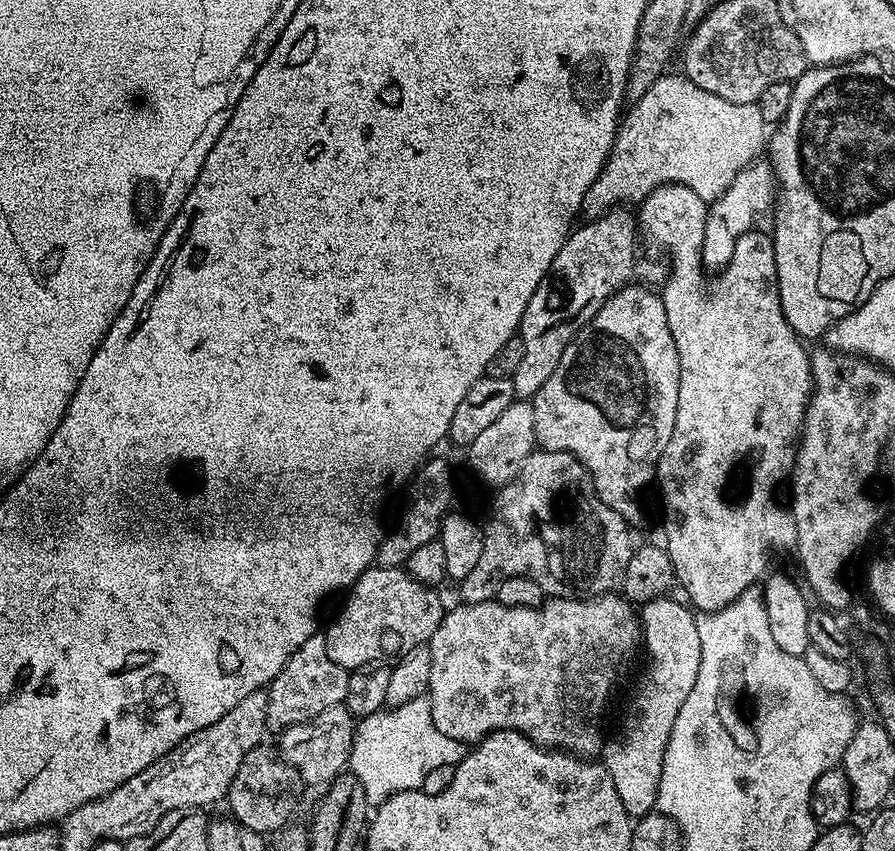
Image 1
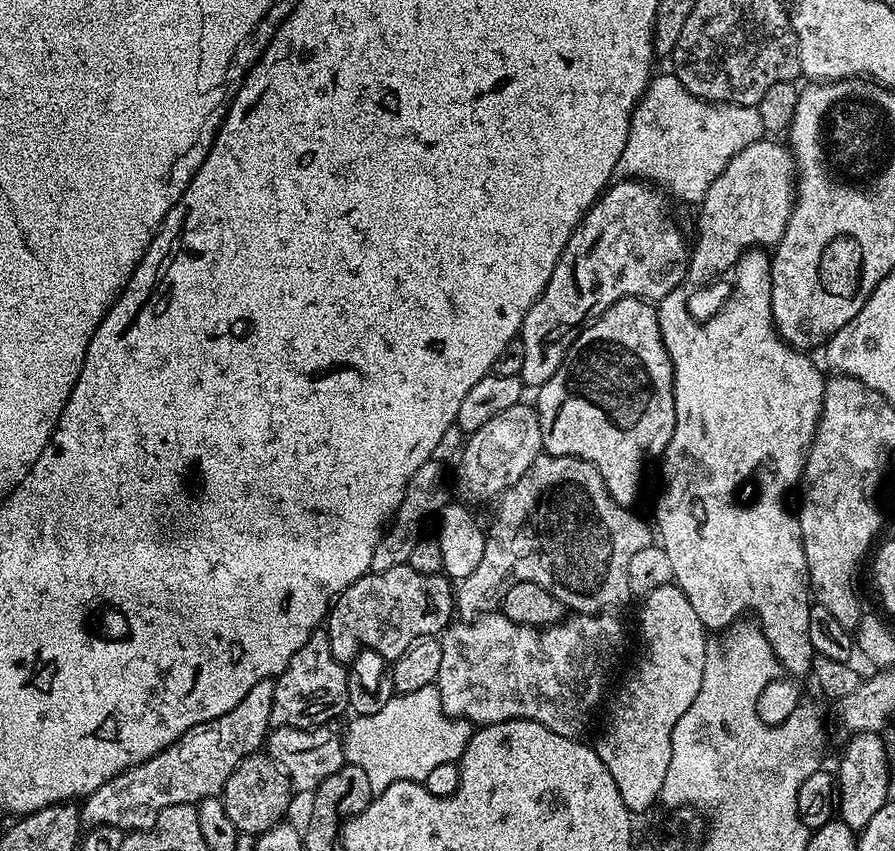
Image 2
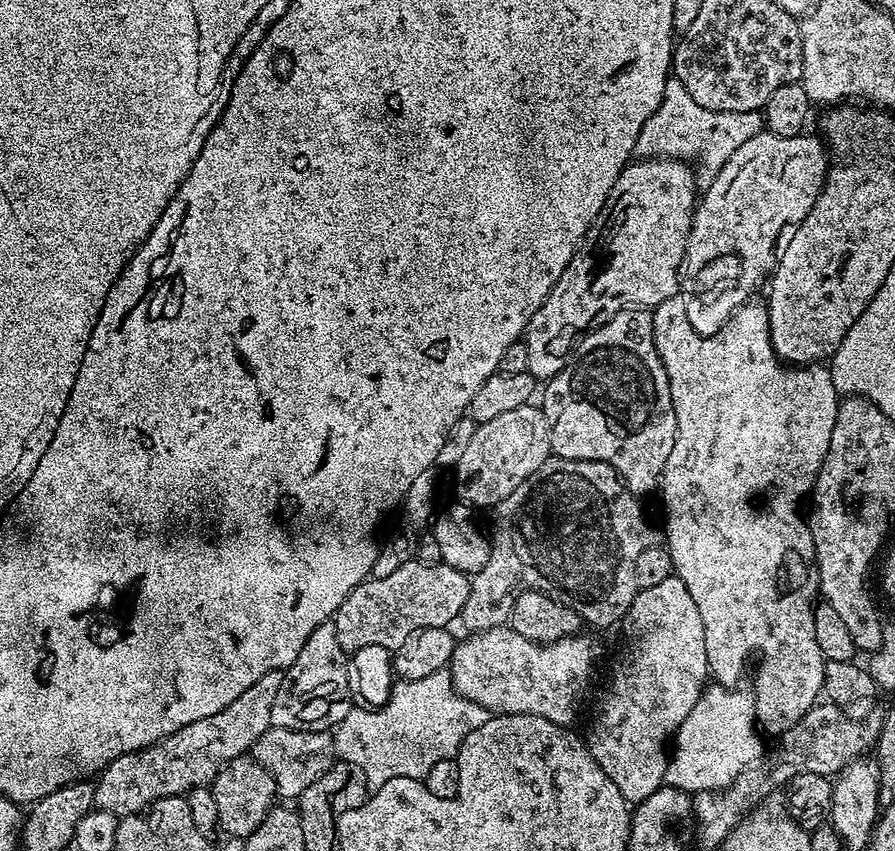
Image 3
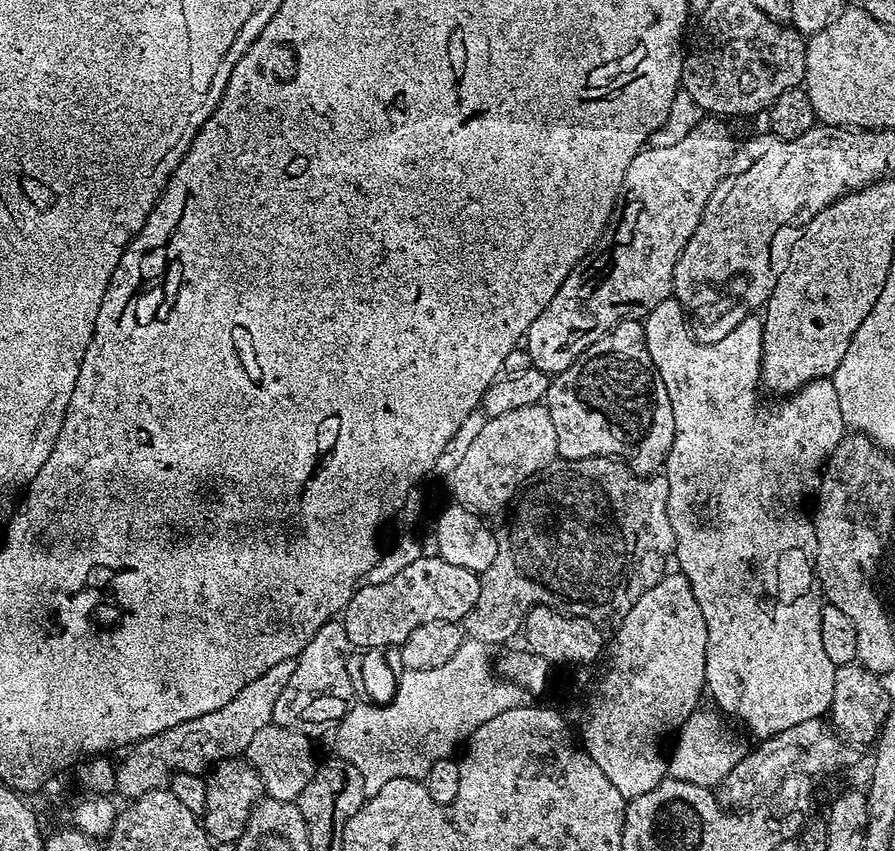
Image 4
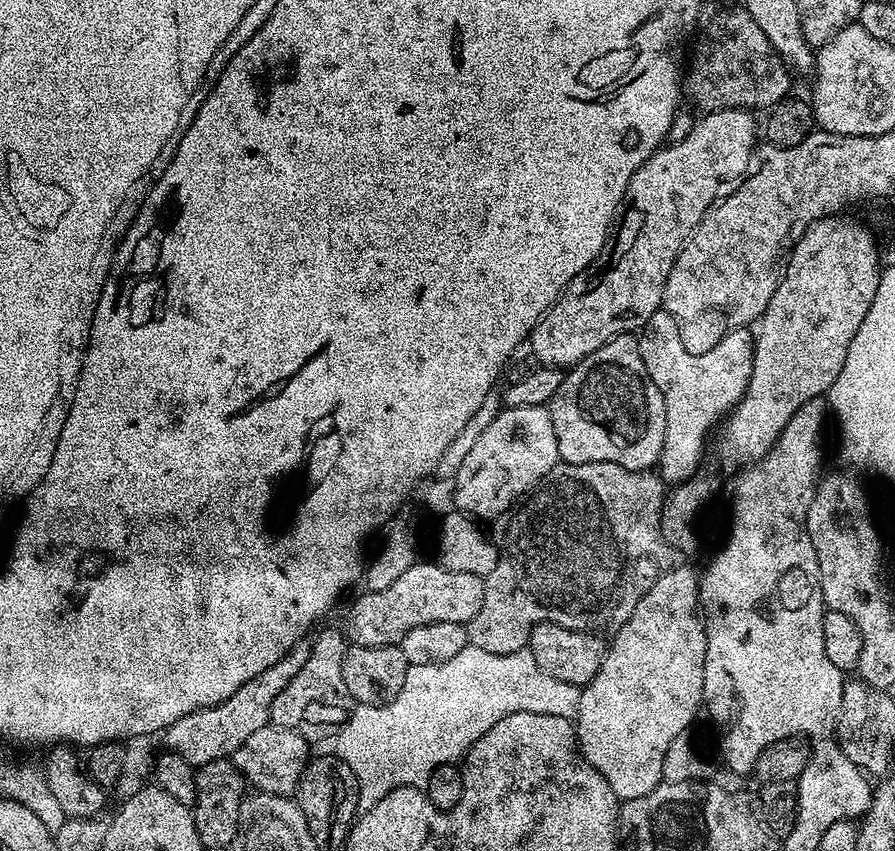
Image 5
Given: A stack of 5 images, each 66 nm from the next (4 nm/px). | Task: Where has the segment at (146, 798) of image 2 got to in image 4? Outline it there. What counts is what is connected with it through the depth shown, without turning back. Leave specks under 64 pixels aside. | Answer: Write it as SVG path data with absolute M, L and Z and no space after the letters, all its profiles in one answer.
M295 660L278 662L278 666L270 666L270 670L266 670L266 674L254 678L254 682L250 682L250 686L246 686L233 700L226 702L226 706L222 706L222 710L202 714L202 718L190 718L190 722L182 722L170 730L162 730L150 738L131 745L126 752L128 757L116 764L116 792L119 795L128 796L129 801L134 801L147 792L153 792L155 788L165 787L177 772L199 776L207 773L222 760L239 757L246 750L246 746L250 746L250 738L254 738L254 734L258 734L258 730L262 730L272 723L274 702L278 698L278 694L282 694L286 682L290 682L290 674L294 674L295 665Z

